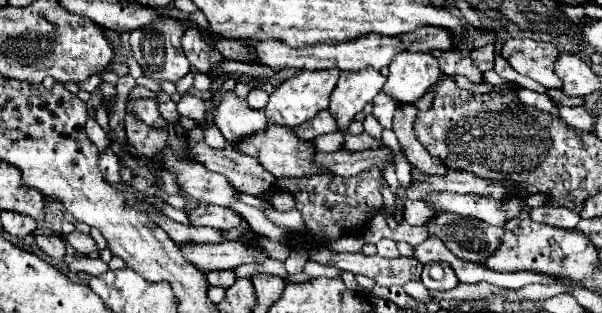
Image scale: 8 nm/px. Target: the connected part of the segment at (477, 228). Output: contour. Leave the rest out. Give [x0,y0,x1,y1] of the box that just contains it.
[424,213,504,263]

